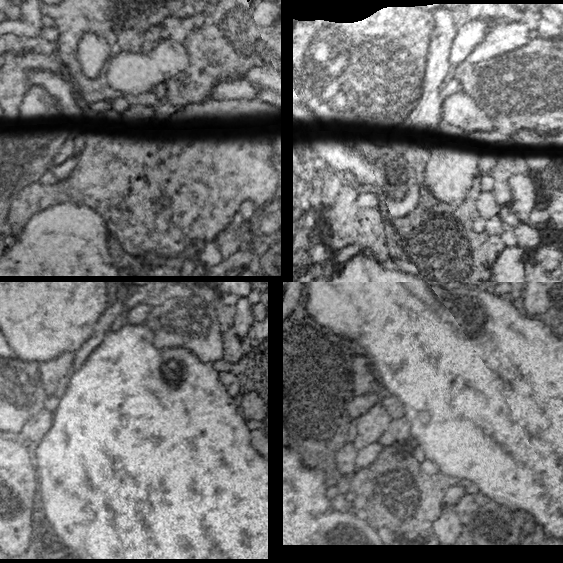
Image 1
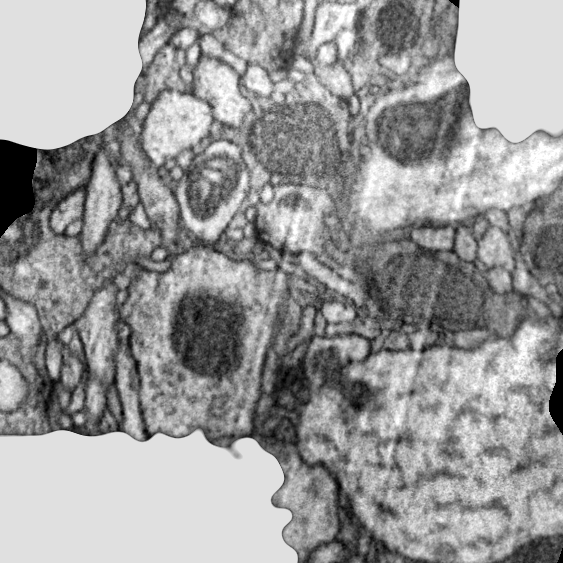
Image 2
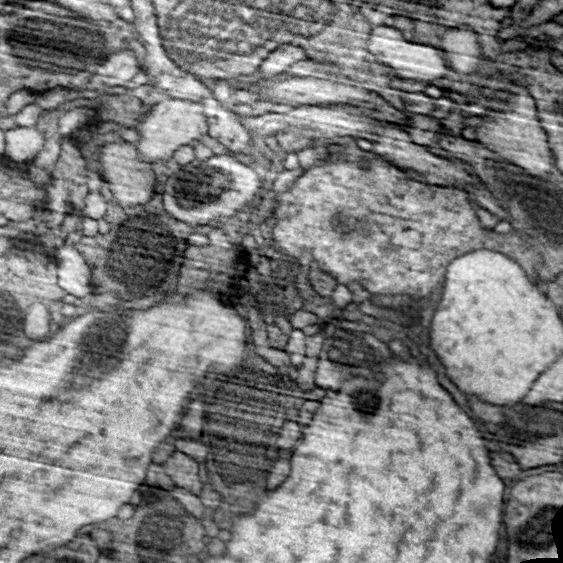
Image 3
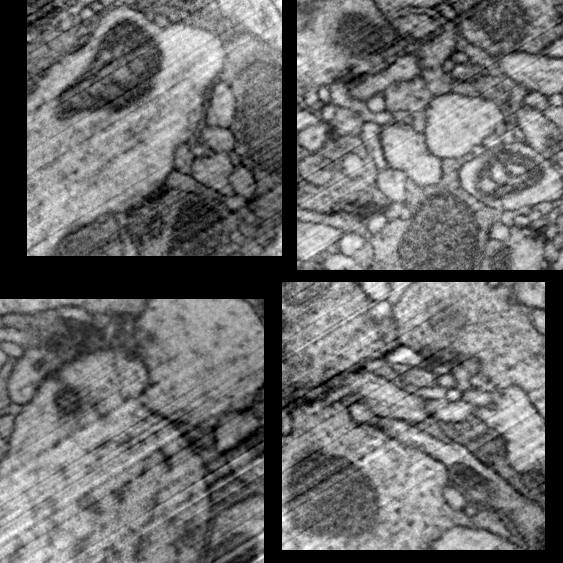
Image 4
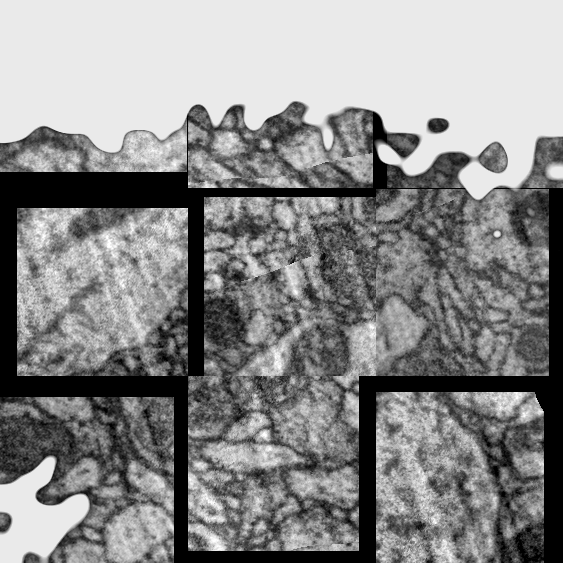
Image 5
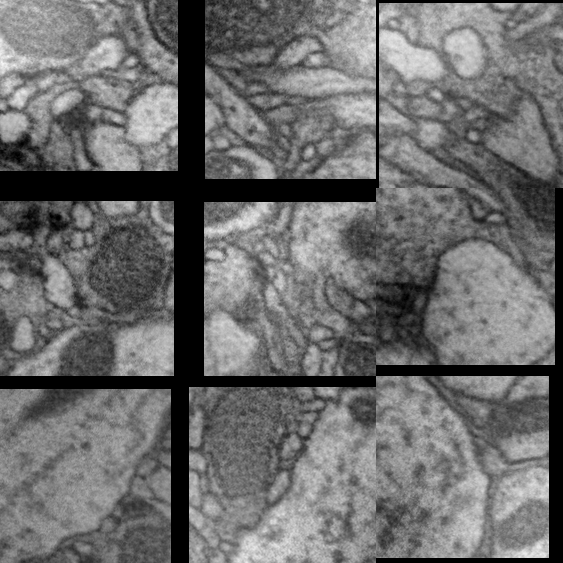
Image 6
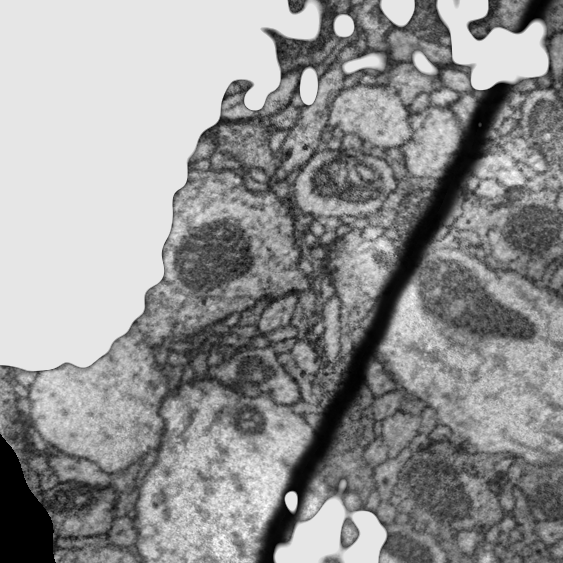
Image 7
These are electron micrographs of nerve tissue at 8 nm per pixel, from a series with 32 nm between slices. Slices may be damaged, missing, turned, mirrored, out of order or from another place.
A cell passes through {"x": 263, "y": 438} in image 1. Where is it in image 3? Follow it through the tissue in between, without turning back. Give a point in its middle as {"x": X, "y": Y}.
{"x": 281, "y": 470}

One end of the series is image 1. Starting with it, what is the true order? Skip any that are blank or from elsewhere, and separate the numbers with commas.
1, 3, 6, 5, 7, 2, 4

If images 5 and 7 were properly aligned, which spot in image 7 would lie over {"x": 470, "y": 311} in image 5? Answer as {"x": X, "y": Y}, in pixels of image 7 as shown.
{"x": 310, "y": 322}

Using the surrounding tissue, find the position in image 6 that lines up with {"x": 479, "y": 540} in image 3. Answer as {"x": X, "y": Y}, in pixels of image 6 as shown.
{"x": 464, "y": 534}

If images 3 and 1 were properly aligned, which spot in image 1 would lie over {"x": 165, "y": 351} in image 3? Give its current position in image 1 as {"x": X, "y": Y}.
{"x": 389, "y": 302}

